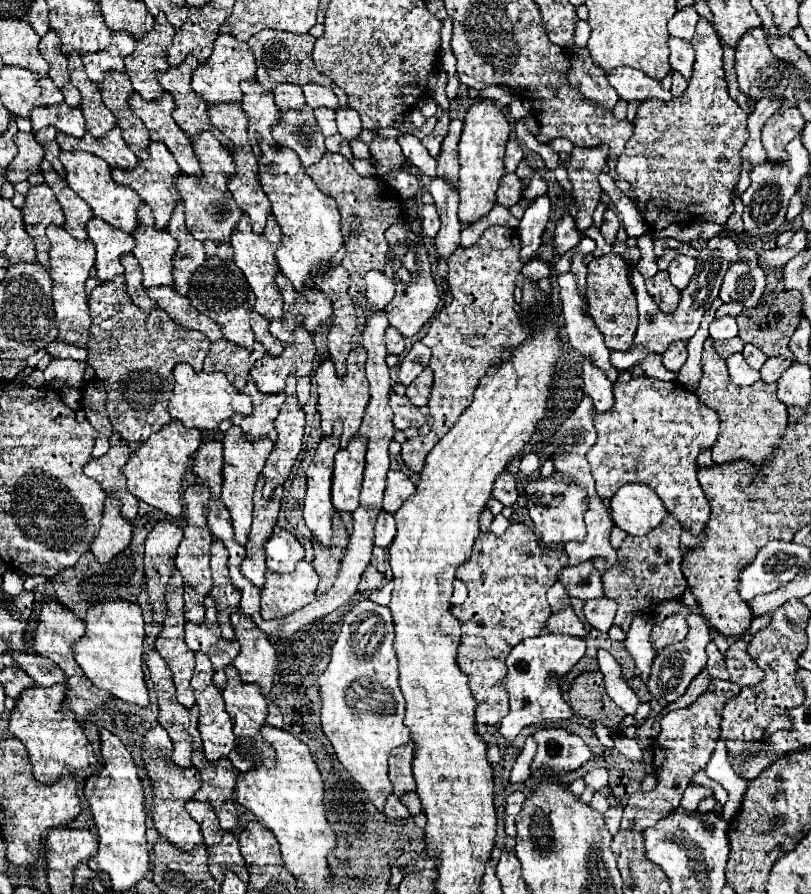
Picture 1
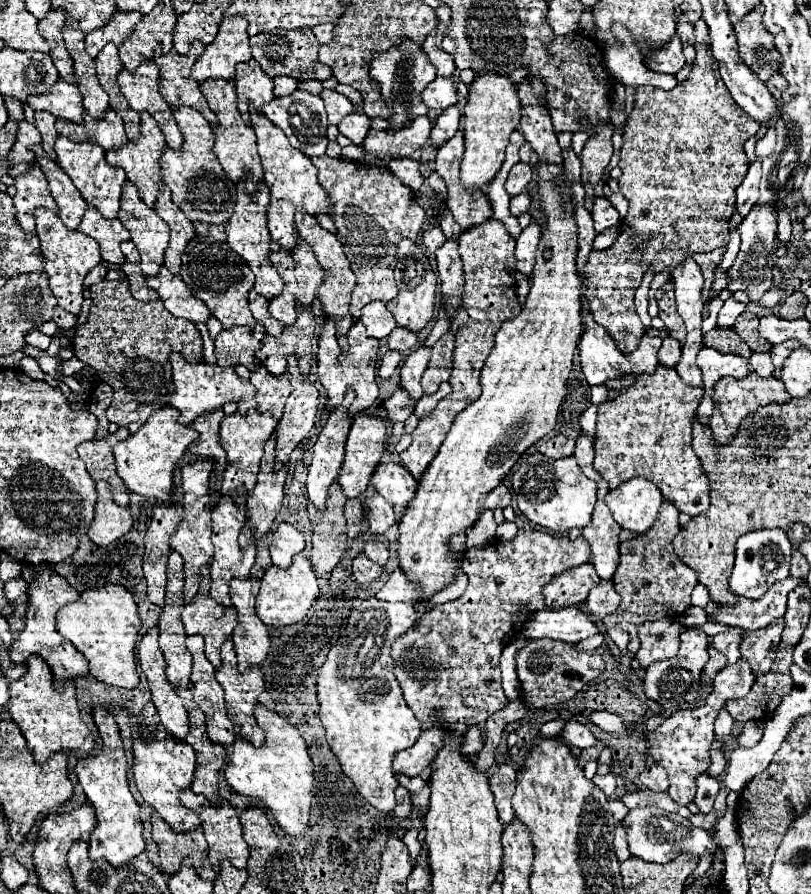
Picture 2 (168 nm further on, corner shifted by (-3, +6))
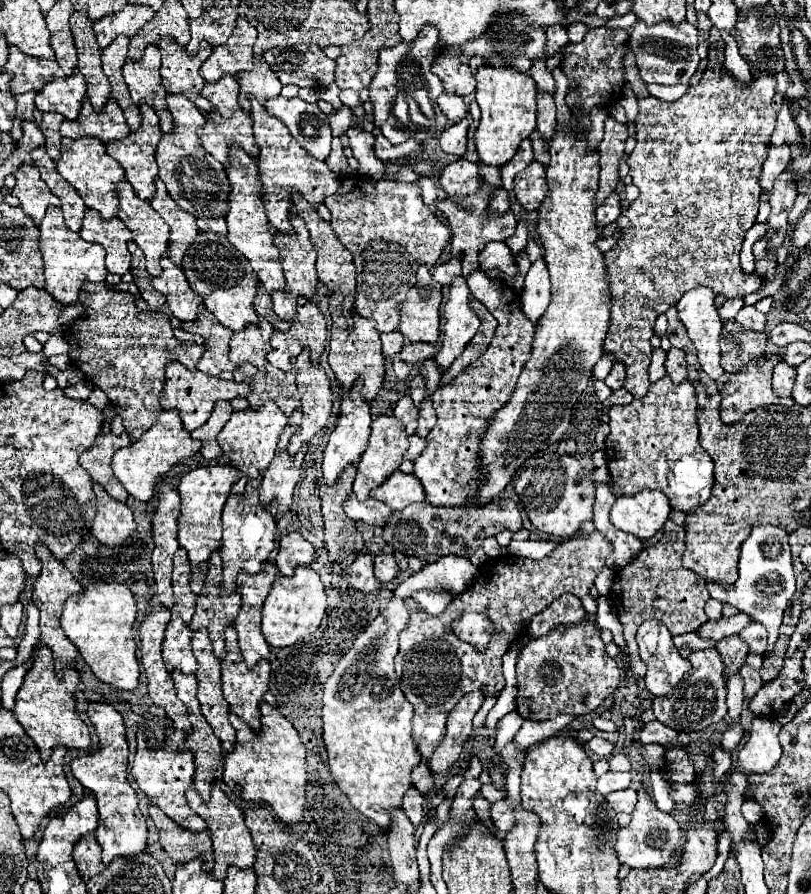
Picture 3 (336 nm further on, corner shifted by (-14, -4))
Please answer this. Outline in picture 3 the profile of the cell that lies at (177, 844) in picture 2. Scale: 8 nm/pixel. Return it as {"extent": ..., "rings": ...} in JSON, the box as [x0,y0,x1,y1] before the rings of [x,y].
{"extent":[150,805,214,871],"rings":[[[150,805],[150,817],[158,829],[164,851],[174,859],[174,863],[182,865],[190,859],[200,857],[204,863],[204,869],[212,871],[214,855],[212,855],[212,841],[208,831],[192,833],[188,829],[182,829],[178,823],[166,817],[156,805]]]}

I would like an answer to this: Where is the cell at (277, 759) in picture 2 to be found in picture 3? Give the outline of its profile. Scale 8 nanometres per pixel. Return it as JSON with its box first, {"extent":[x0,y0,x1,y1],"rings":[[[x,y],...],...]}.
{"extent":[222,701,306,825],"rings":[[[266,701],[260,703],[262,727],[254,731],[234,713],[230,713],[230,723],[236,729],[236,743],[230,753],[224,755],[224,777],[222,781],[246,801],[268,803],[276,817],[288,825],[298,823],[304,813],[306,799],[306,747],[302,745],[294,725]]]}

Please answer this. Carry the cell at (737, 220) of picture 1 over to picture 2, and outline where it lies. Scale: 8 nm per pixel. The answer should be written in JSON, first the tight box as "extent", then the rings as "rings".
{"extent":[737,161,761,217],"rings":[[[761,161],[749,165],[749,171],[743,183],[737,187],[737,213],[745,217],[759,197],[759,179],[761,179]]]}

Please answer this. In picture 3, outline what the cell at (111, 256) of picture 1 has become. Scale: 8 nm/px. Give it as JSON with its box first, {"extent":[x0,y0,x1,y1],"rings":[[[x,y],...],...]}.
{"extent":[80,209,132,275],"rings":[[[86,209],[80,237],[90,243],[100,243],[106,249],[106,269],[116,275],[124,275],[130,269],[130,253],[128,241],[132,233],[128,227],[118,219],[104,219],[94,209]]]}

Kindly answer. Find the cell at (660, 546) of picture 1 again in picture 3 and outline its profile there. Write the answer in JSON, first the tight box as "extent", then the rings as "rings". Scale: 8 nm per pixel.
{"extent":[610,519,710,677],"rings":[[[668,519],[664,525],[662,539],[656,545],[646,547],[632,563],[622,567],[614,575],[610,599],[616,607],[620,623],[624,627],[624,639],[628,641],[628,651],[632,657],[632,673],[638,677],[642,677],[646,673],[646,667],[638,655],[638,645],[636,645],[636,631],[644,621],[658,619],[674,635],[698,631],[698,627],[708,621],[708,617],[704,613],[704,603],[710,599],[706,581],[698,573],[694,573],[682,565],[684,535],[686,535],[684,527],[680,527]]]}

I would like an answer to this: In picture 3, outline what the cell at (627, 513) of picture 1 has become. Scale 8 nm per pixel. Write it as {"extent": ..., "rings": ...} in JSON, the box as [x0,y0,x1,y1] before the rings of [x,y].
{"extent":[610,491,670,539],"rings":[[[638,491],[634,495],[620,495],[610,511],[610,523],[640,539],[650,539],[666,523],[670,513],[668,499],[662,491]]]}

